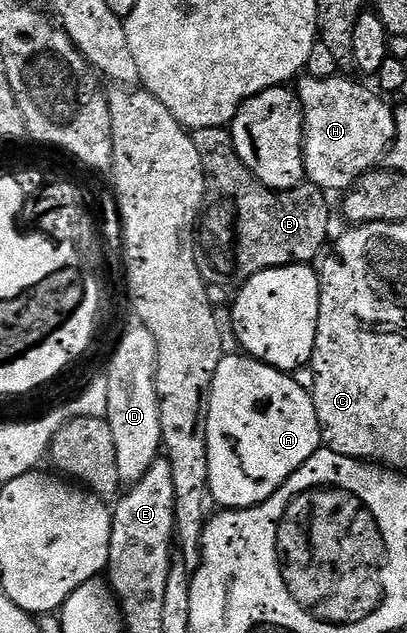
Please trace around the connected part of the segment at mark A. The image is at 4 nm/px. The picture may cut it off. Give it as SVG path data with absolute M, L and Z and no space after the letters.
M226 355L221 358L219 371L215 371L215 383L211 383L211 399L207 411L207 471L209 495L218 501L222 510L250 509L275 495L283 483L315 451L322 448L321 424L315 411L312 392L305 389L290 374L280 373L254 357Z

